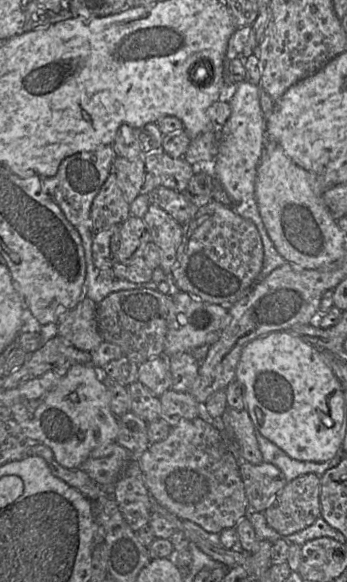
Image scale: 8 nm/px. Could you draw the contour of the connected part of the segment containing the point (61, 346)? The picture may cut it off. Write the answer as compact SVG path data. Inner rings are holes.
M59 335L48 339L35 352L28 355L22 366L26 366L32 377L47 371L65 375L72 365L91 364L91 352L80 350Z

